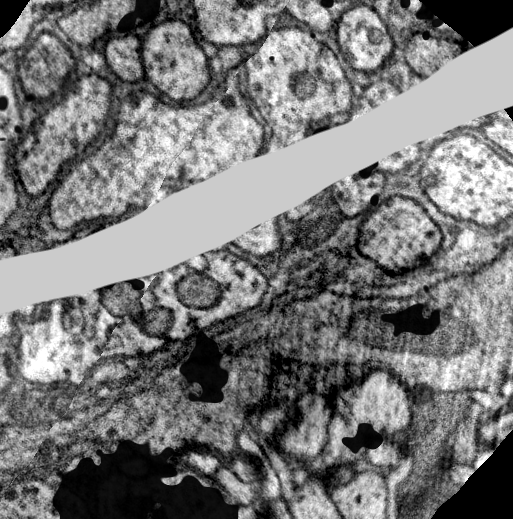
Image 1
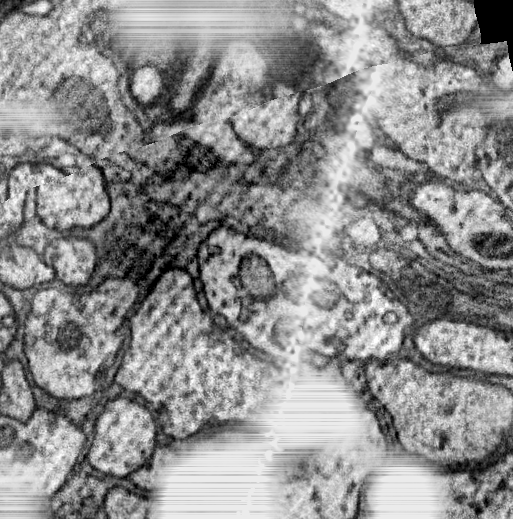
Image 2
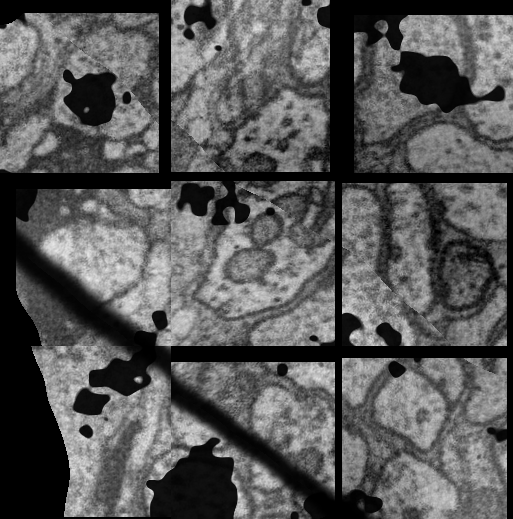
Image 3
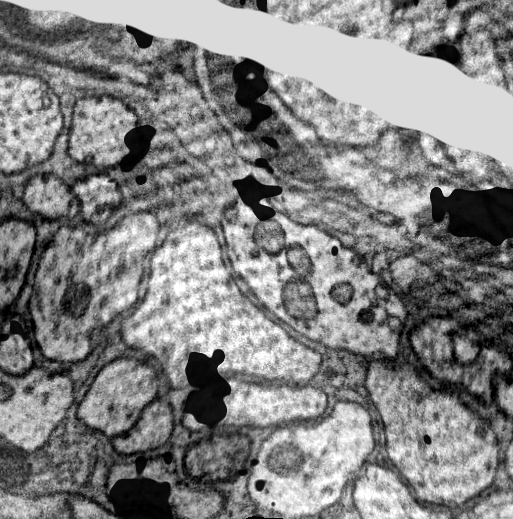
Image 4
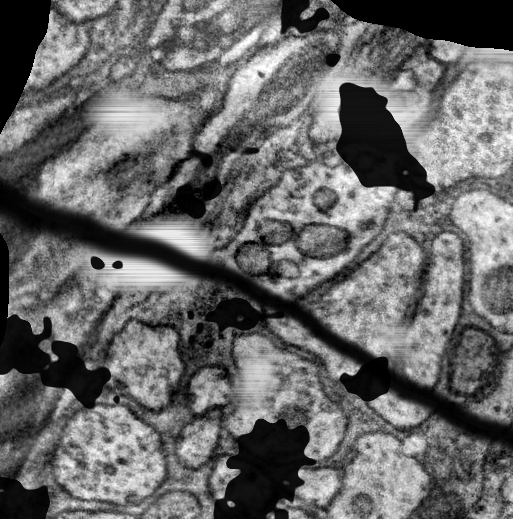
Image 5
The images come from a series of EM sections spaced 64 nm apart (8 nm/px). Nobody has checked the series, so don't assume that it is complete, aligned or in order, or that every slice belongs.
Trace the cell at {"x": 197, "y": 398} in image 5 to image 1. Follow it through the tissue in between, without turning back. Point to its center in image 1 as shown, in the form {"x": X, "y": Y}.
{"x": 355, "y": 192}

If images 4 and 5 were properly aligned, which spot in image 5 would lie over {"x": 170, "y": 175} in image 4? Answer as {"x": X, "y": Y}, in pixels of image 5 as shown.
{"x": 210, "y": 305}

